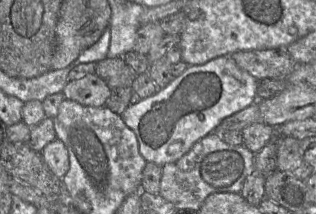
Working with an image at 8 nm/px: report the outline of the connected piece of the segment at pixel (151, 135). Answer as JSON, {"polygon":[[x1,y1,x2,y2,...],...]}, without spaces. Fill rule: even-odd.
{"polygon":[[220,56,202,65,189,66,156,94,132,103,121,115,135,133,140,154,147,162,163,166,176,162,203,137,216,131,227,117,251,106,257,99,258,80,240,69,230,56]]}

